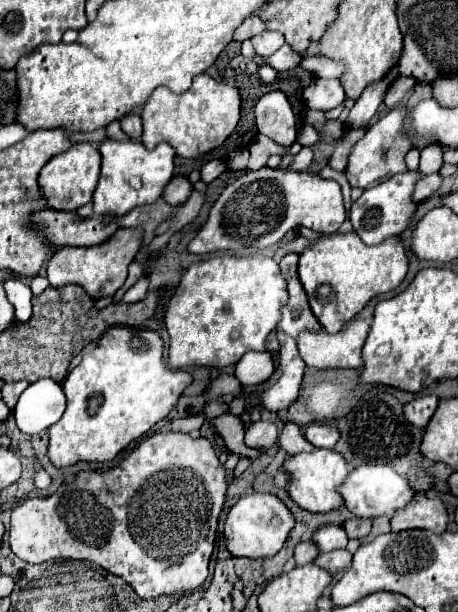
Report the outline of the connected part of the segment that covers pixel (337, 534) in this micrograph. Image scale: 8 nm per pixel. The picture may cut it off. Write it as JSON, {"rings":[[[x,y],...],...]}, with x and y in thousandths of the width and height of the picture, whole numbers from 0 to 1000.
{"rings":[[[710,858],[701,861],[683,884],[692,887],[701,904],[718,904],[718,900],[736,900],[736,897],[753,897],[758,894],[758,874],[749,868],[749,861],[736,858]]]}

